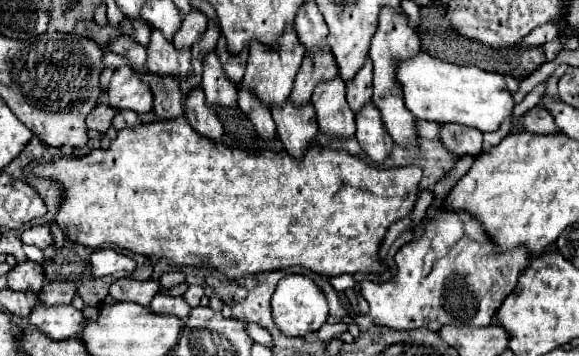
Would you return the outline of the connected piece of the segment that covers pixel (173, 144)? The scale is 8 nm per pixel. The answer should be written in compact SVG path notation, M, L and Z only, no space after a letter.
M184 116L172 118L172 120L148 122L136 128L124 128L118 132L116 140L112 140L112 146L108 150L102 150L102 148L92 150L86 156L68 156L68 158L60 156L60 158L54 158L50 162L36 166L34 172L42 178L58 180L64 186L64 200L62 200L56 222L72 242L84 244L88 248L100 248L102 244L106 246L110 244L122 250L130 250L134 254L146 254L148 258L168 258L170 262L180 264L180 266L206 264L210 270L216 270L218 274L224 274L226 278L234 278L234 280L240 276L252 276L252 274L282 270L290 266L302 266L326 278L338 276L338 274L386 270L386 264L378 256L380 244L388 232L388 226L406 218L412 212L422 178L422 170L416 164L384 170L384 168L374 168L366 164L364 160L348 154L346 150L332 150L332 148L322 148L322 146L308 146L302 158L294 158L288 152L270 152L270 150L248 152L244 148L230 148L194 132Z

